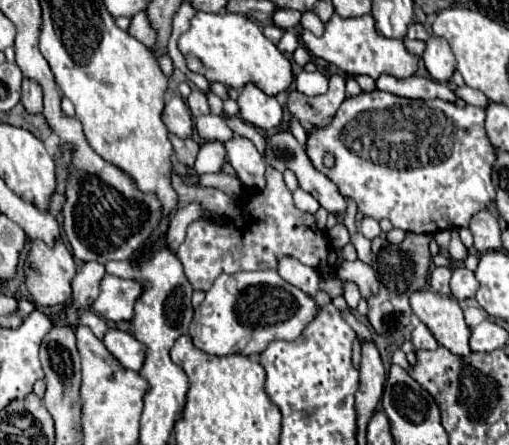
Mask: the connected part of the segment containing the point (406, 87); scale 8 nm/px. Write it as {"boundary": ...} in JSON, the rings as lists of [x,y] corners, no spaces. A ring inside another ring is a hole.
{"boundary":[[[381,75],[377,79],[377,87],[381,91],[389,91],[399,97],[407,99],[443,99],[443,101],[455,101],[457,97],[451,91],[451,85],[437,83],[419,75],[411,75],[407,79],[397,79],[391,75]]]}

